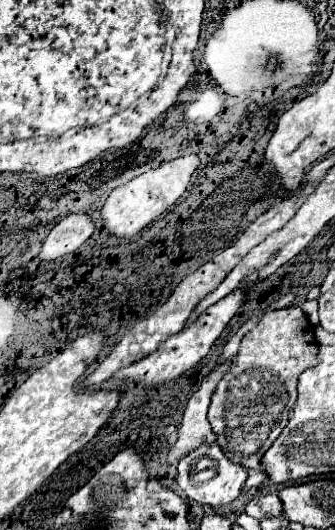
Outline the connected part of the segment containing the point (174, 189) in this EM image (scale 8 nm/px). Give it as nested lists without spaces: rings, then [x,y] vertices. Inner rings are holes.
[[[187,155],[187,157],[179,157],[173,159],[169,163],[163,163],[157,169],[151,169],[119,187],[115,187],[103,209],[101,209],[101,223],[103,227],[119,239],[131,239],[135,237],[143,227],[147,227],[155,217],[159,217],[163,211],[167,211],[187,189],[189,179],[193,175],[193,171],[199,167],[199,159],[197,155]]]

